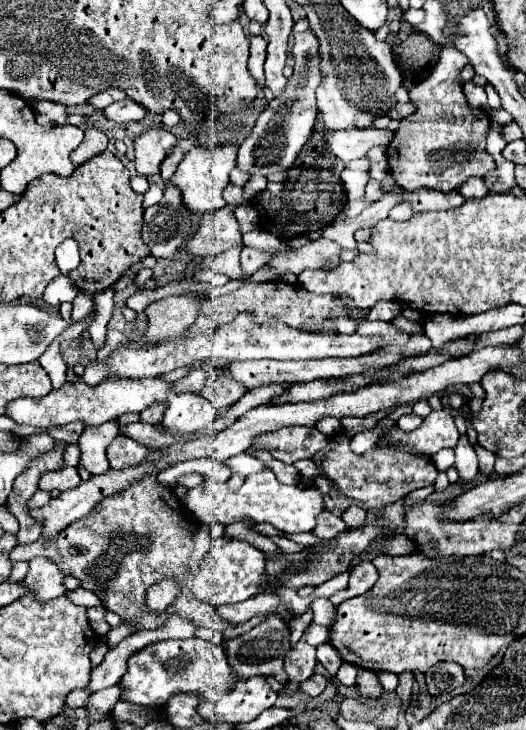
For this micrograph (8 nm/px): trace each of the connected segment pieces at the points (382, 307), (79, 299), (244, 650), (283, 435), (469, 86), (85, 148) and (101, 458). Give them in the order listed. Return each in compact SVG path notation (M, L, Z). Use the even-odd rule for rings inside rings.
M379 301L379 303L371 309L369 317L365 317L365 321L367 321L367 319L385 319L385 321L391 321L391 319L395 319L399 313L401 313L401 305L399 305L397 301Z
M79 291L79 295L77 295L75 301L73 301L71 323L77 323L77 321L81 321L83 317L87 317L87 313L89 313L91 307L93 307L93 295L91 295L91 293L85 293L85 291Z
M269 615L263 623L259 623L251 631L227 641L225 653L227 653L229 665L237 671L241 681L245 681L253 675L273 675L279 683L285 685L287 675L283 669L283 659L285 659L285 653L291 649L289 647L289 635L291 635L291 631L287 627L287 621L279 615Z
M285 427L257 439L257 445L267 445L271 455L287 465L299 459L313 457L321 449L321 441L327 441L315 427Z
M471 81L465 83L465 97L467 101L473 105L473 107L479 107L479 109L487 109L487 95L485 95L485 89L479 87L479 85L473 85Z
M89 127L89 129L85 129L85 139L73 151L73 155L69 155L69 157L71 157L73 165L79 167L85 161L89 161L91 157L95 157L97 153L103 153L107 149L107 145L109 145L109 137L103 131L95 129L95 127Z
M103 423L101 427L85 427L79 439L81 447L81 465L92 476L106 473L110 466L106 448L117 437L117 423Z

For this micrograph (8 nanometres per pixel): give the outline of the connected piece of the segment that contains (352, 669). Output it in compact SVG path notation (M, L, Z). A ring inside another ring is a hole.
M341 663L339 673L337 673L337 679L339 679L341 685L353 687L353 685L355 685L355 675L357 675L357 667L355 667L355 665L351 665L351 663Z

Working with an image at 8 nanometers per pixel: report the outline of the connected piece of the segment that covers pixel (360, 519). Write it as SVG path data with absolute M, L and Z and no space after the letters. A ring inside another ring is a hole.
M349 507L341 517L349 529L361 529L367 519L367 511L363 507Z

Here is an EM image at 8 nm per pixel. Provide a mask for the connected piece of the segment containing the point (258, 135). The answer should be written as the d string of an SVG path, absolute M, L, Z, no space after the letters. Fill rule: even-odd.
M305 31L301 35L295 35L295 45L293 45L293 57L295 57L295 67L293 67L293 77L287 81L285 93L275 97L267 109L259 115L255 127L251 129L249 137L243 141L237 153L237 167L249 175L259 173L259 175L271 175L277 171L289 169L307 139L313 135L313 125L317 119L317 103L315 103L315 89L321 81L321 71L319 71L319 55L317 55L317 39L311 31Z

